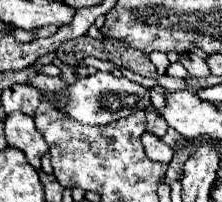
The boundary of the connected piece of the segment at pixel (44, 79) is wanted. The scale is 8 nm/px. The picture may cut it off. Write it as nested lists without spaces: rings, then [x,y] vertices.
[[[37,72],[35,76],[31,76],[29,84],[37,86],[41,92],[61,92],[61,88],[65,88],[65,82],[61,78],[53,78],[43,72]]]

